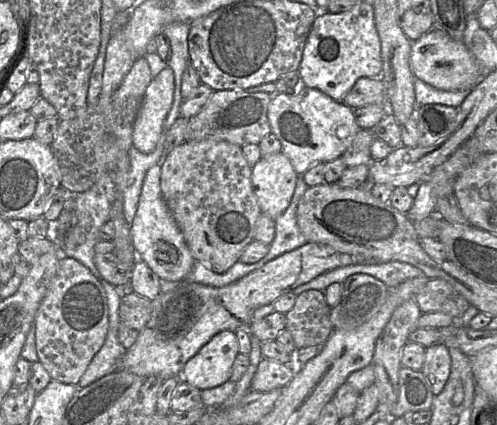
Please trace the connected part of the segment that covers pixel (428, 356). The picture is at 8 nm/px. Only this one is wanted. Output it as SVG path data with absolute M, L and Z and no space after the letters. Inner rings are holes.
M438 342L426 348L421 372L427 378L434 396L439 395L451 372L451 356L448 347Z

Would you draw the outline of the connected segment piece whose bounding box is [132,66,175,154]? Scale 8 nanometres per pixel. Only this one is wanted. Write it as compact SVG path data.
M168 66L153 78L134 121L133 146L142 153L151 153L160 139L164 122L174 100L174 73Z

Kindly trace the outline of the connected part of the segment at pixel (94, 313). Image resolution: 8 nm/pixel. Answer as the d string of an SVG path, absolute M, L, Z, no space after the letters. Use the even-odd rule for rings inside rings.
M62 256L34 320L40 362L55 381L78 385L108 331L108 305L99 280L79 261Z

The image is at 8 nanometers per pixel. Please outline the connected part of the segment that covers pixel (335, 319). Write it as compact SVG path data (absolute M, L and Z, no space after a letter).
M355 274L342 284L340 302L330 309L333 330L351 330L368 322L382 307L388 287L380 280Z

